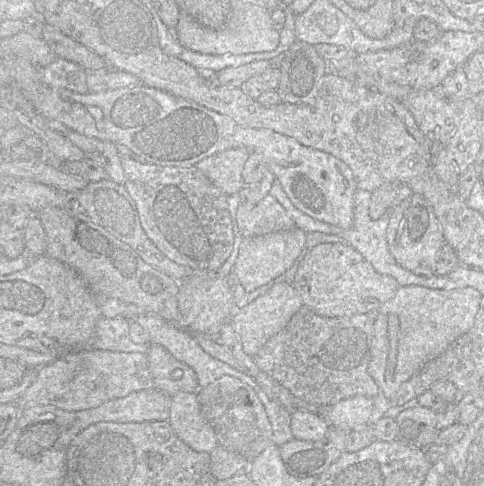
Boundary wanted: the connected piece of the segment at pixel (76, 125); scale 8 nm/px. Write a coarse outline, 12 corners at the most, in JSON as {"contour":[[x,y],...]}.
{"contour":[[143,83],[45,86],[43,118],[144,164],[244,146],[294,206],[344,229],[349,166]]}

